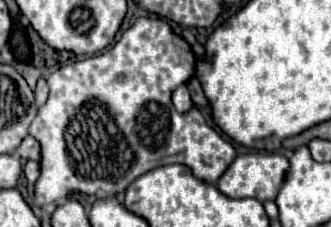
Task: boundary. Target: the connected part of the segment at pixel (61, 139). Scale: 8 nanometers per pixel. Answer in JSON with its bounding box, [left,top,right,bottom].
[30,18,236,206]

